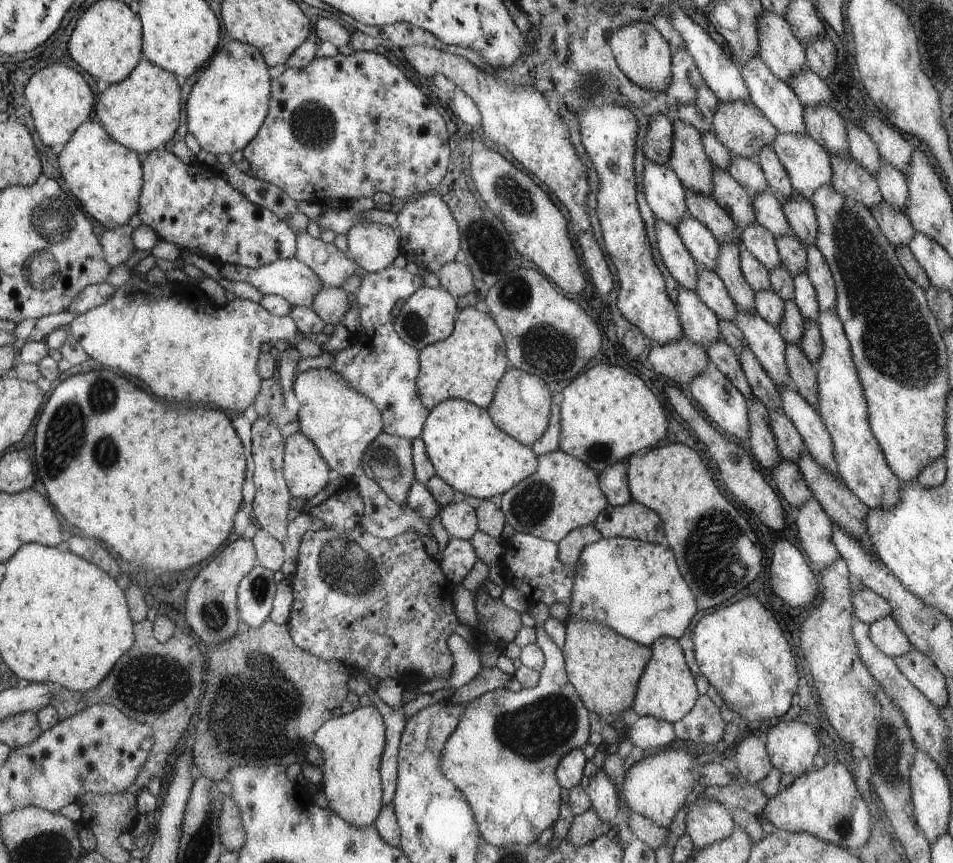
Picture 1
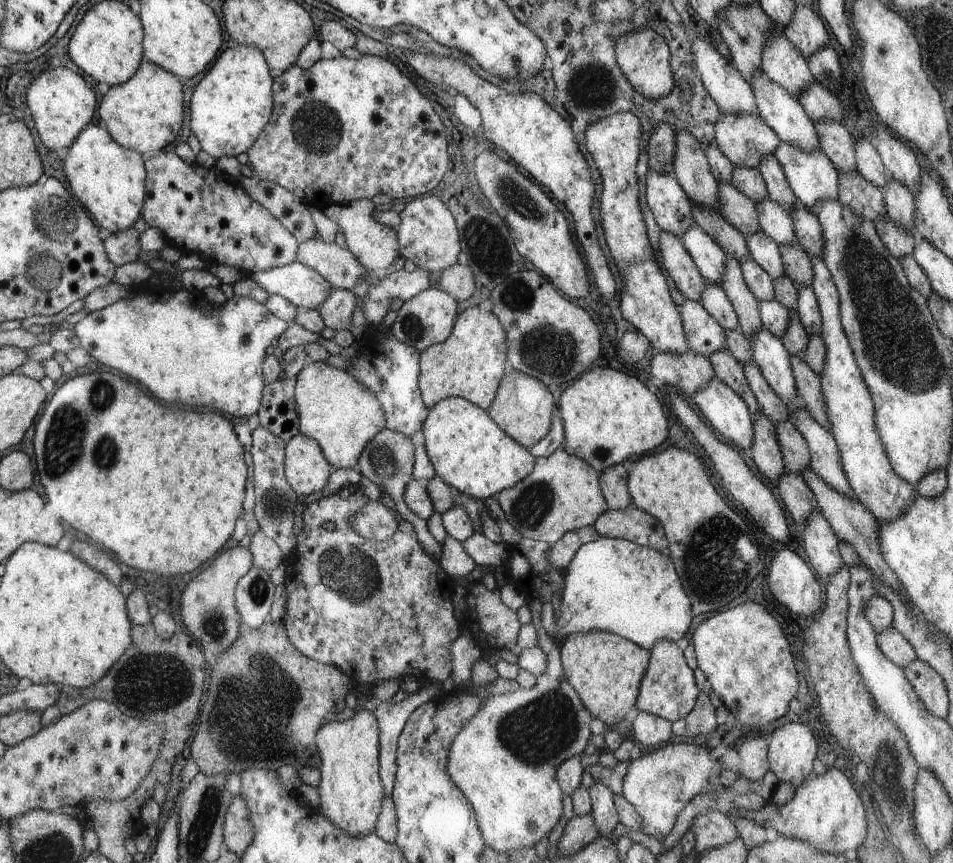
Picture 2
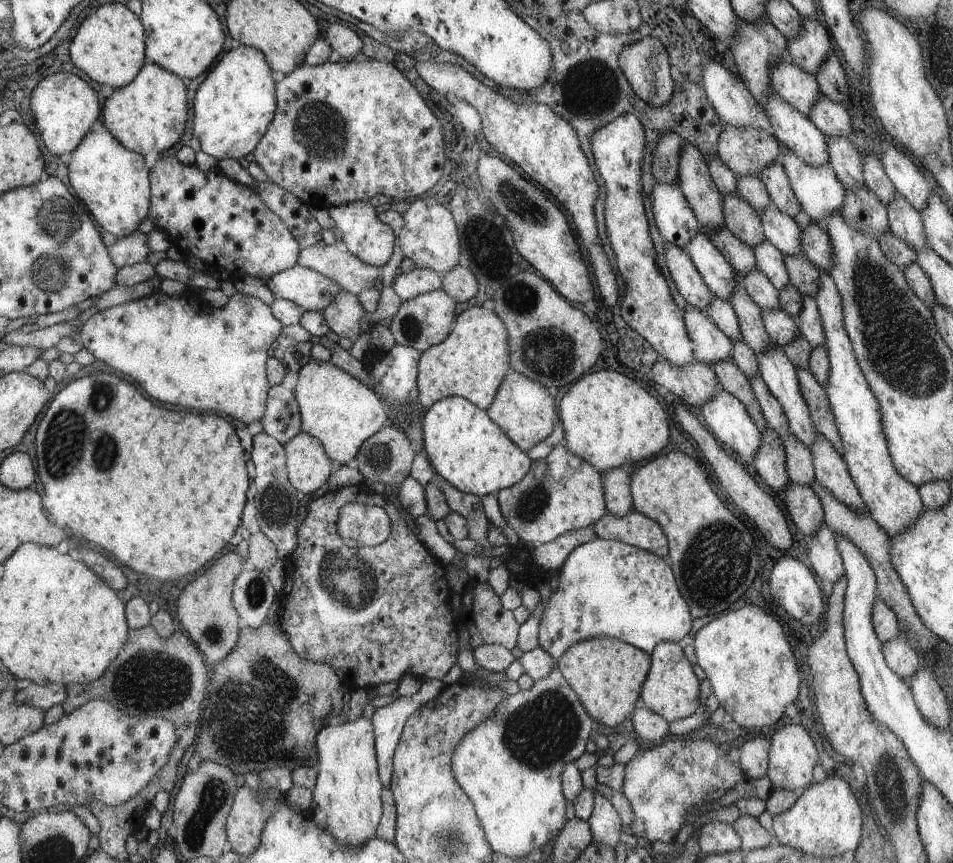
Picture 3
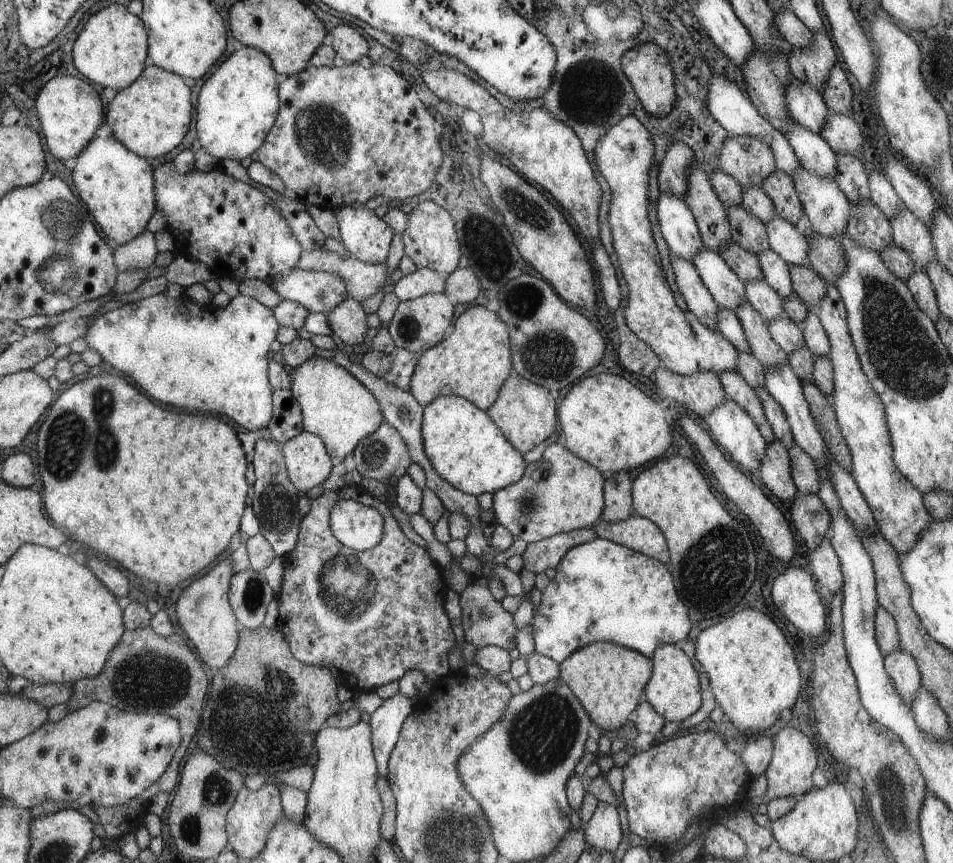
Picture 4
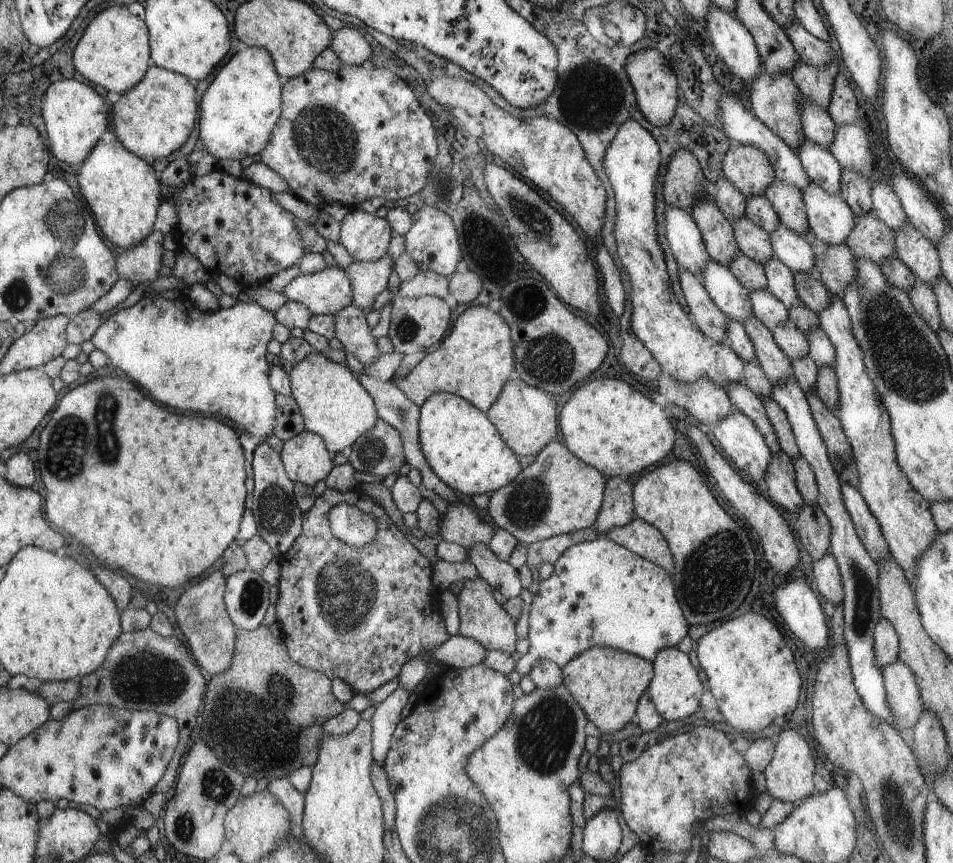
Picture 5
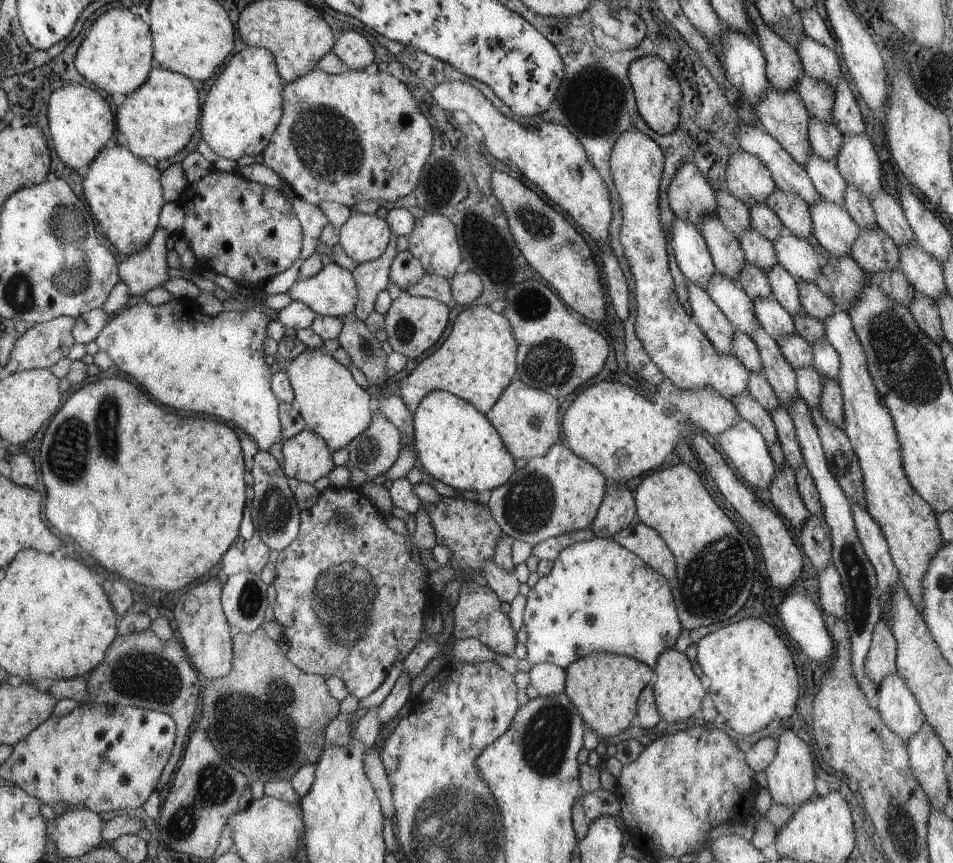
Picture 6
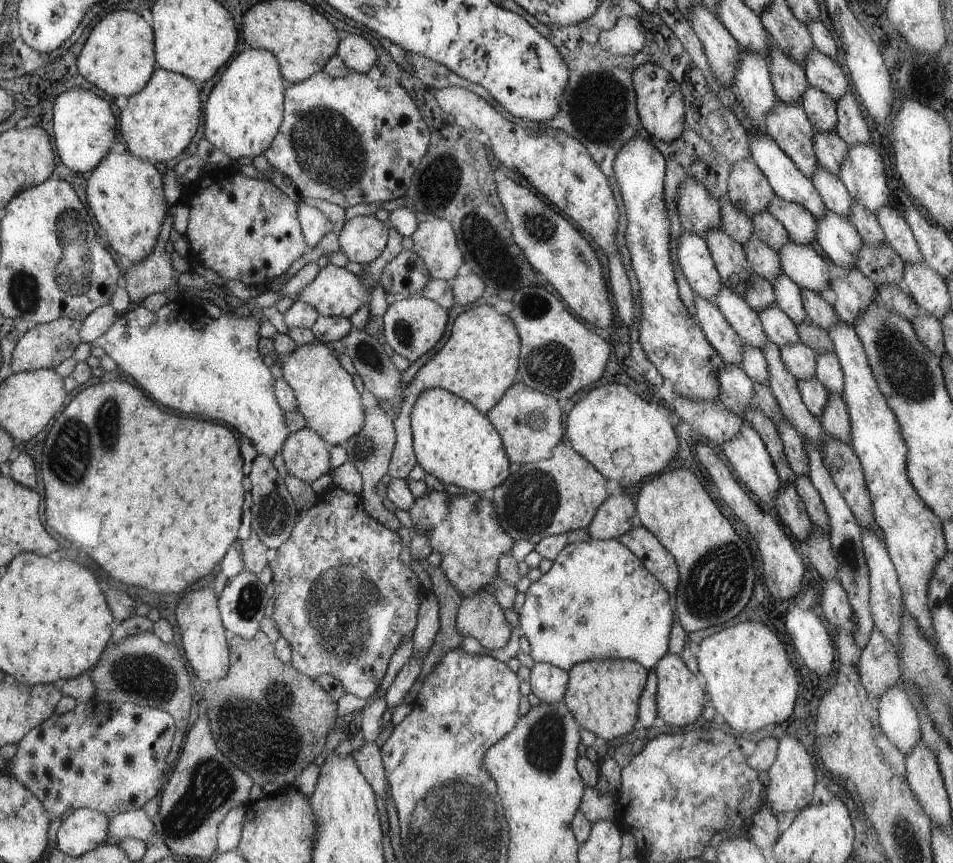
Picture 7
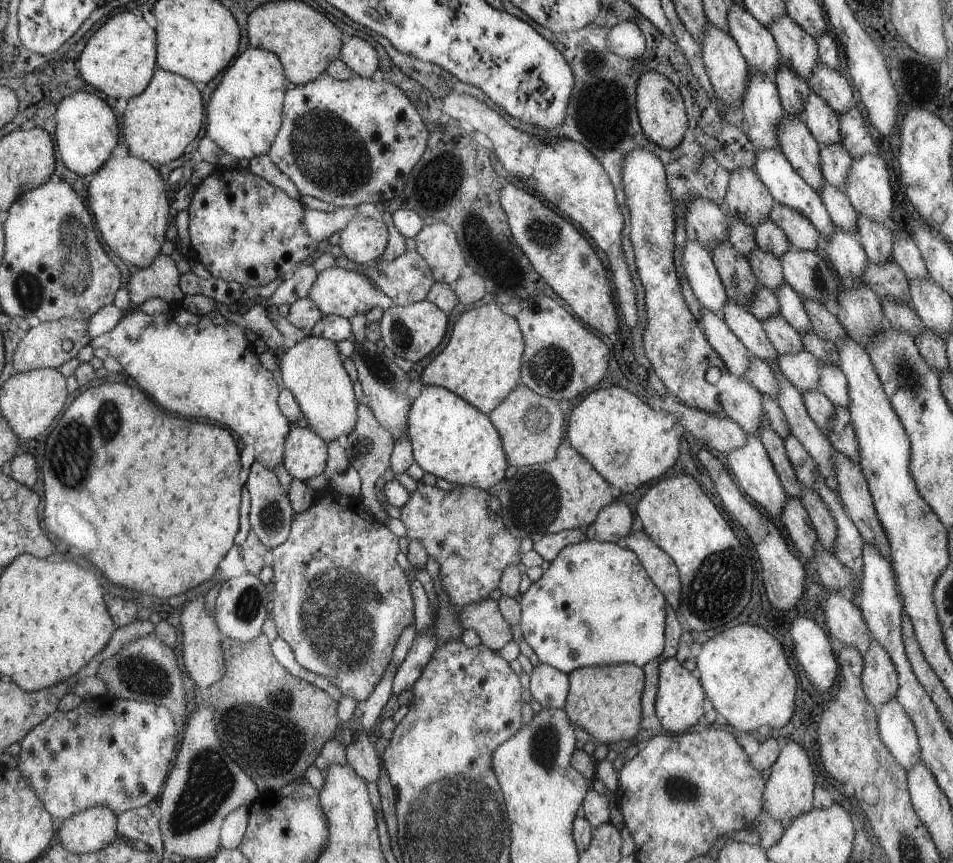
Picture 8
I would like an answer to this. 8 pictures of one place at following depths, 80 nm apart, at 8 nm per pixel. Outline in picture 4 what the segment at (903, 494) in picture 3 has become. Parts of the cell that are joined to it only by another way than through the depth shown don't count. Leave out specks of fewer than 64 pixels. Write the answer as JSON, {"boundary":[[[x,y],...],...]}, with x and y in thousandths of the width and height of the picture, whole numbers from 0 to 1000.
{"boundary":[[[867,328],[867,340],[863,343],[856,363],[871,396],[869,415],[875,436],[871,466],[884,506],[892,521],[894,552],[914,590],[922,616],[933,630],[936,630],[941,643],[949,642],[961,630],[965,616],[974,612],[979,601],[970,586],[967,571],[941,545],[938,538],[928,470],[905,430],[891,387],[888,357],[877,331]]]}

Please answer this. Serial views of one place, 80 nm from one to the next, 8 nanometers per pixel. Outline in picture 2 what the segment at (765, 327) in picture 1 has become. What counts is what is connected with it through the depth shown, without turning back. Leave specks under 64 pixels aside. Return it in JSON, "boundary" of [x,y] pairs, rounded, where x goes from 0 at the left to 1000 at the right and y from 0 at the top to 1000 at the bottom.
{"boundary":[[[800,378],[786,395],[789,400],[788,417],[795,423],[808,450],[818,460],[826,474],[839,474],[843,468],[836,459],[829,410],[820,392]]]}

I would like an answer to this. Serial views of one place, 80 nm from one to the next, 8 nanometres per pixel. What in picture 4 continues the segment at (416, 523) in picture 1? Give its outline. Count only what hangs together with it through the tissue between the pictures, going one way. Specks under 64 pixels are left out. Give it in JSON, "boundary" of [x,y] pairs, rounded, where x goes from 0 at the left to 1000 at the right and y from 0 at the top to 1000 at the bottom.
{"boundary":[[[359,578],[347,593],[347,614],[365,636],[384,638],[400,628],[403,600],[395,590]]]}

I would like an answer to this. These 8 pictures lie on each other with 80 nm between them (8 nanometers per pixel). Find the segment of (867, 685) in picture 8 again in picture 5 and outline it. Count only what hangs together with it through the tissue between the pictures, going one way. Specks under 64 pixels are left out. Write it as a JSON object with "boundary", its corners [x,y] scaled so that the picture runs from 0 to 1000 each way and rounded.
{"boundary":[[[925,714],[918,725],[916,743],[919,773],[927,775],[942,766],[942,736],[936,723]]]}

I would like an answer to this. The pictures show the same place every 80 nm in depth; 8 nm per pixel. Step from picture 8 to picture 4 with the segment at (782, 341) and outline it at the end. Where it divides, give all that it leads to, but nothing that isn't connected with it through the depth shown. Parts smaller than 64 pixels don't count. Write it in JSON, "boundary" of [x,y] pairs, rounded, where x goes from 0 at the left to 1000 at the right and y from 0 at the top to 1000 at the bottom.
{"boundary":[[[802,322],[783,327],[782,336],[783,346],[803,373],[824,366],[818,341]]]}

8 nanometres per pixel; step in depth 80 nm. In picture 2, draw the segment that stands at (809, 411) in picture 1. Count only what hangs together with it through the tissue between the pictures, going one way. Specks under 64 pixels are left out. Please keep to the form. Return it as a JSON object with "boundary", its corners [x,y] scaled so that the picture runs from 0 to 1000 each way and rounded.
{"boundary":[[[844,469],[839,474],[828,475],[828,482],[847,512],[851,528],[849,542],[877,570],[900,579],[884,542],[881,523],[874,503],[860,494]]]}

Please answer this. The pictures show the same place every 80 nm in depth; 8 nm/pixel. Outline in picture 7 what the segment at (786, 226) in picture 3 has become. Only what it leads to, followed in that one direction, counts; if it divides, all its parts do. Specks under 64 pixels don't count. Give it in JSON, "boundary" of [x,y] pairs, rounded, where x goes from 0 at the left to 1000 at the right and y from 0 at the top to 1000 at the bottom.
{"boundary":[[[827,279],[816,292],[821,315],[839,334],[863,341],[872,331],[874,315],[853,285]]]}

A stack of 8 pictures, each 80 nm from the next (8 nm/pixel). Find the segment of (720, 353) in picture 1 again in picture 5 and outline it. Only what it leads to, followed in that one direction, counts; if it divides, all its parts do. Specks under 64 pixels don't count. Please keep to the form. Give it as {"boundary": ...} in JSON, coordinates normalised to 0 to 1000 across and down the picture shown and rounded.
{"boundary":[[[781,443],[764,446],[762,454],[771,473],[791,489],[811,526],[816,525],[820,519],[799,461]]]}

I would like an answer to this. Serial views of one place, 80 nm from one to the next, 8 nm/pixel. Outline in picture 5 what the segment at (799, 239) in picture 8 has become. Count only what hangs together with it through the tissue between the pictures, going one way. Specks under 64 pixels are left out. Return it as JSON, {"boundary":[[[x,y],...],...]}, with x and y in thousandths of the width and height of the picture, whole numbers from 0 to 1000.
{"boundary":[[[813,209],[801,226],[811,239],[821,261],[836,272],[849,275],[849,257],[841,220]]]}

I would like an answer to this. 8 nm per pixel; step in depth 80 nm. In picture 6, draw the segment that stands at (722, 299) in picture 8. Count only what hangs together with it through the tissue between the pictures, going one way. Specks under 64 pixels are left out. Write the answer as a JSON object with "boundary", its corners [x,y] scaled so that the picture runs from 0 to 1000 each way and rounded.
{"boundary":[[[708,250],[702,284],[707,291],[711,311],[724,328],[741,336],[751,315],[740,276],[731,263]]]}

